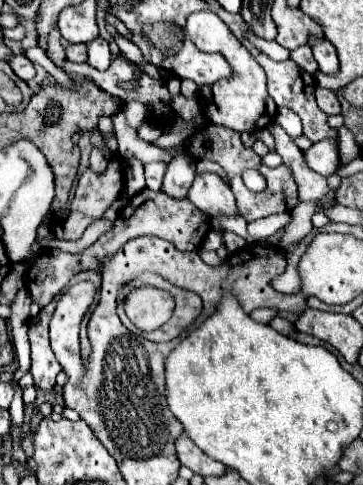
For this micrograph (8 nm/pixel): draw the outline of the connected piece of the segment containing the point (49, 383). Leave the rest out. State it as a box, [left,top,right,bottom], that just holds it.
[28,296,62,392]

